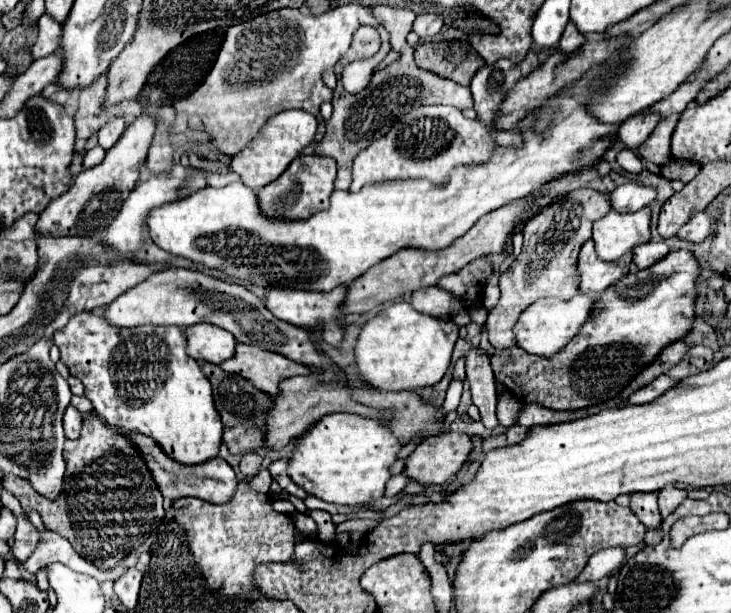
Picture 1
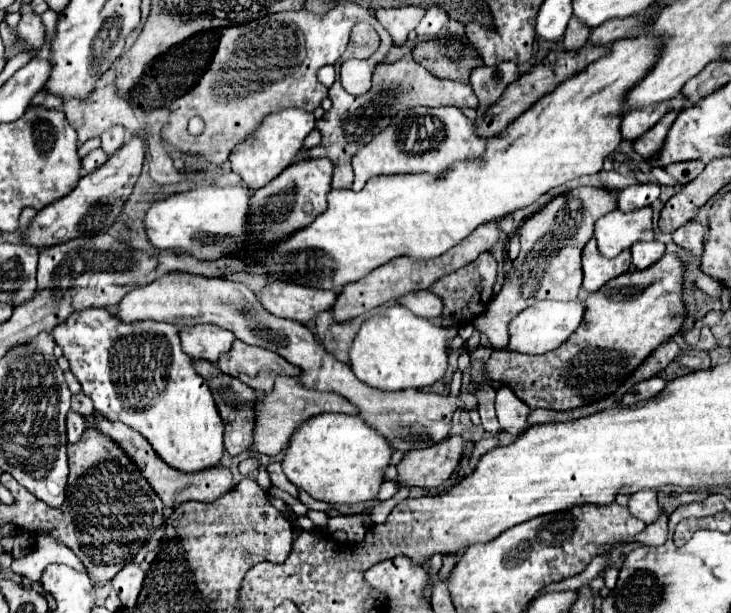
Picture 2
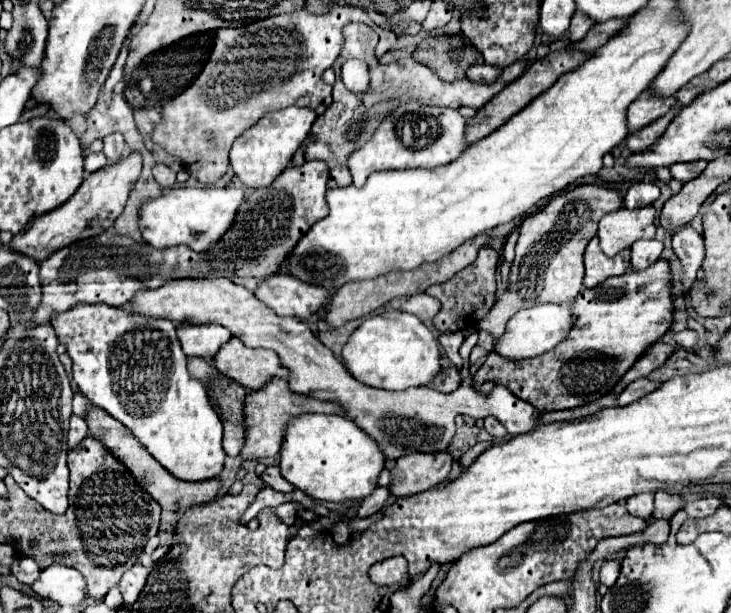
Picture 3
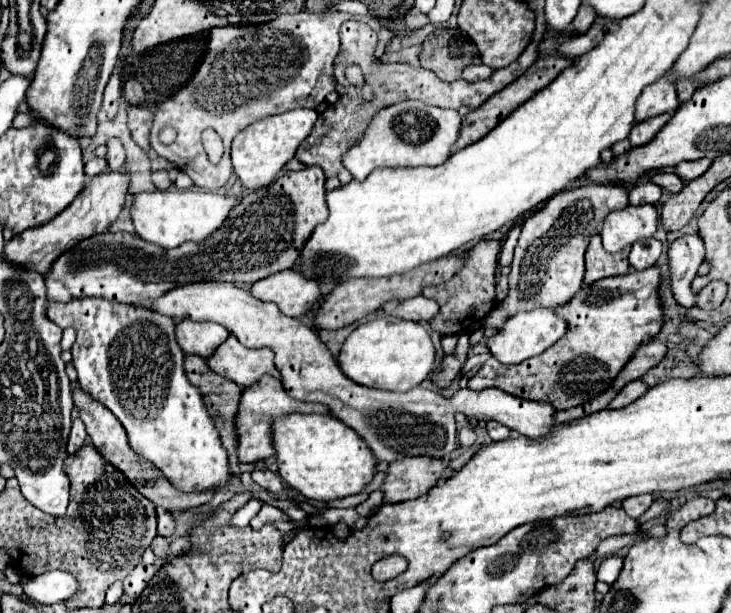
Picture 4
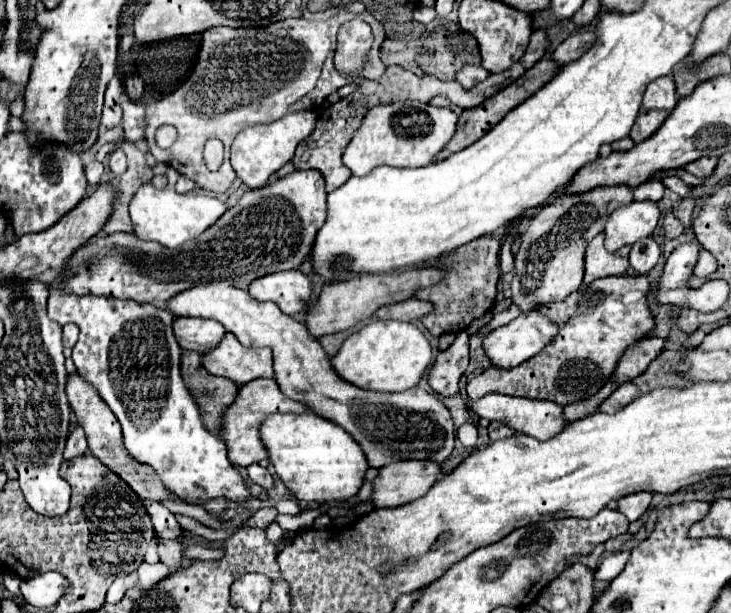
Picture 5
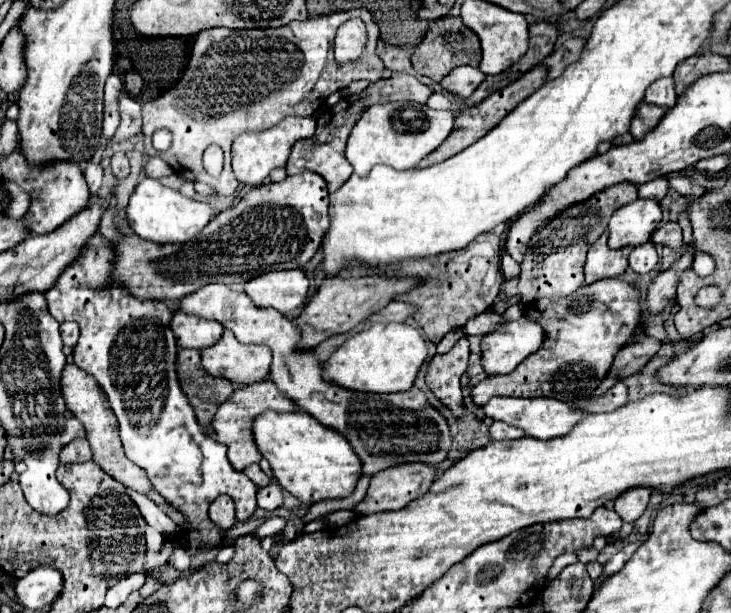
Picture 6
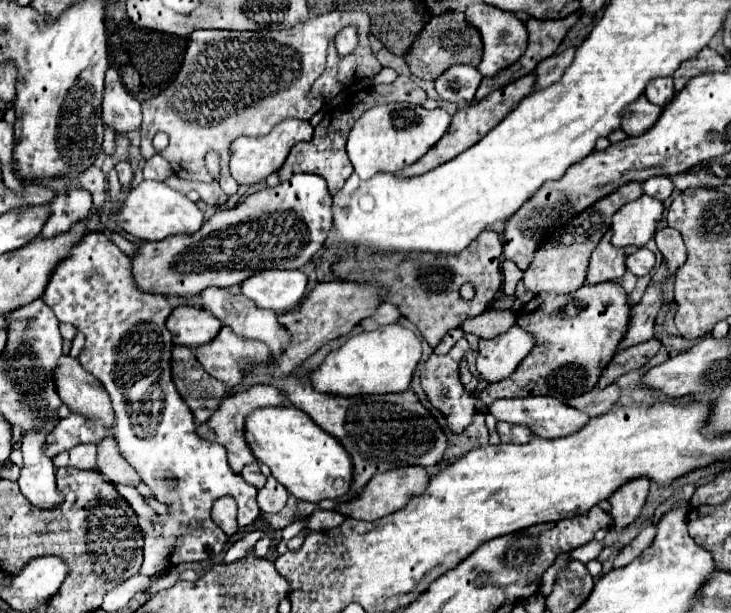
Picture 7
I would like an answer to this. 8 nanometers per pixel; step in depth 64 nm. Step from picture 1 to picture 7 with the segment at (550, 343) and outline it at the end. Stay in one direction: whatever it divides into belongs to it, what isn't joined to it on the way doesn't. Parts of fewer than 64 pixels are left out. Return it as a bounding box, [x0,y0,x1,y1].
[476,326,532,382]

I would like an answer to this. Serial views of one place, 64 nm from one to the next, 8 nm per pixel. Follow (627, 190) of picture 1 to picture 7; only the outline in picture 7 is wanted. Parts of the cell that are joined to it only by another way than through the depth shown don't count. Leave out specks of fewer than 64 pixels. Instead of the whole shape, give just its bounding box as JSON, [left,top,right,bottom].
[644,176,674,200]

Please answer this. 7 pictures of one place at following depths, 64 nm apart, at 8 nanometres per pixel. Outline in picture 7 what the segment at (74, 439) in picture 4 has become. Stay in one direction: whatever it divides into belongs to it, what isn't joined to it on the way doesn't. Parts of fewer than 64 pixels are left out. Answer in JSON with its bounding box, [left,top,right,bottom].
[54,444,98,470]

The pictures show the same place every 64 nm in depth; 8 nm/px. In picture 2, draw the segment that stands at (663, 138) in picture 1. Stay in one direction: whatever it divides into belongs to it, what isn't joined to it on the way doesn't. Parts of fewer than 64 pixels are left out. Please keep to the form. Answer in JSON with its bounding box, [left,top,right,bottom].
[632,110,678,160]

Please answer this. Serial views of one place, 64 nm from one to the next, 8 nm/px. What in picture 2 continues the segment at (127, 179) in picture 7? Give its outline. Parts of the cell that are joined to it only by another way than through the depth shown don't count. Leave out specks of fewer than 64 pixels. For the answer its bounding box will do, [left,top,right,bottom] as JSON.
[100,126,124,156]

